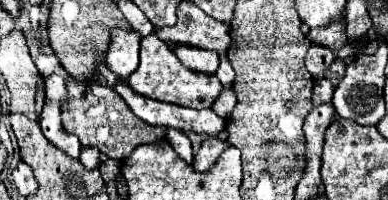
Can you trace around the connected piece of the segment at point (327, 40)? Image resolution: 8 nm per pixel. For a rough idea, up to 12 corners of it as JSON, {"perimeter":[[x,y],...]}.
{"perimeter":[[345,20],[309,30],[313,44],[339,50],[347,44]]}

